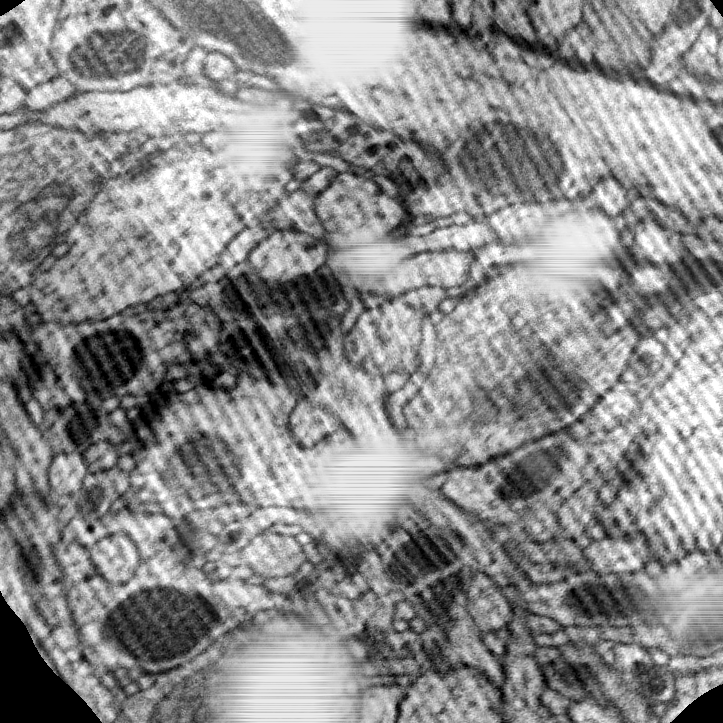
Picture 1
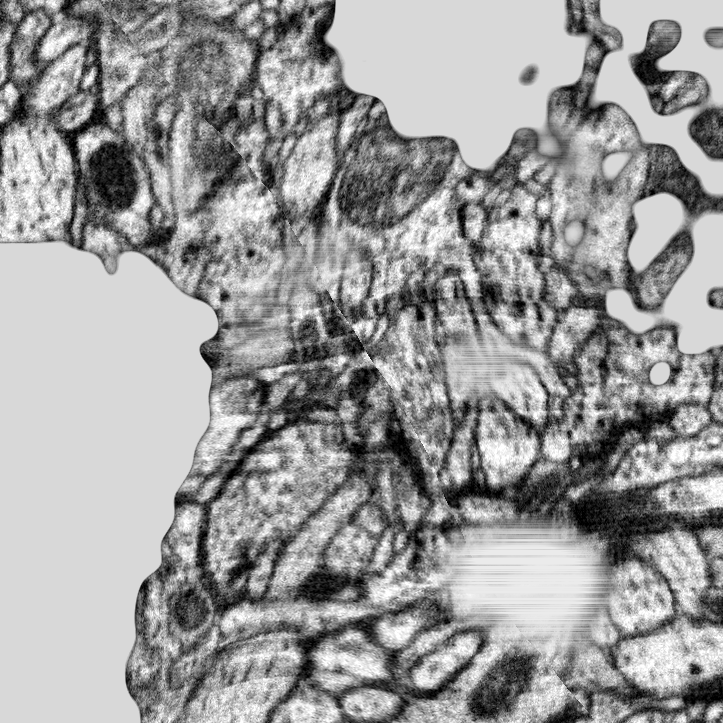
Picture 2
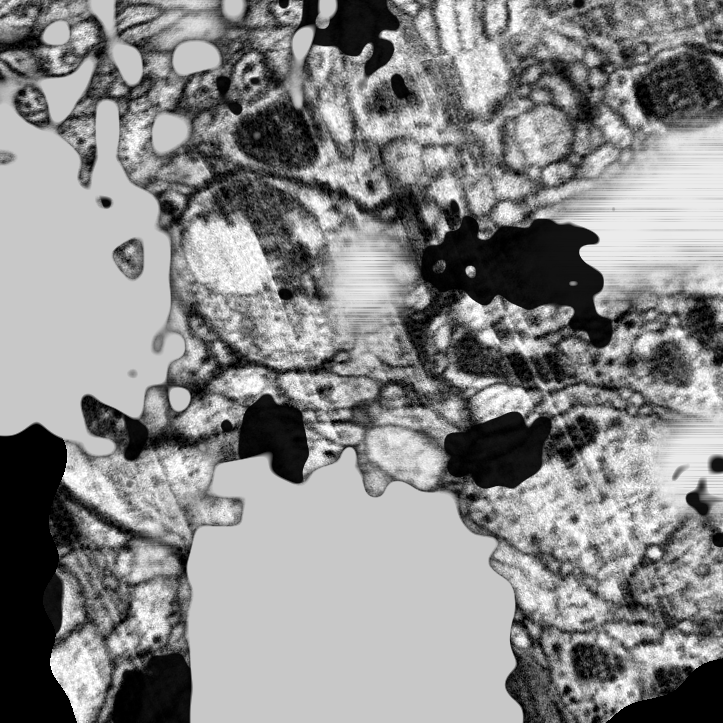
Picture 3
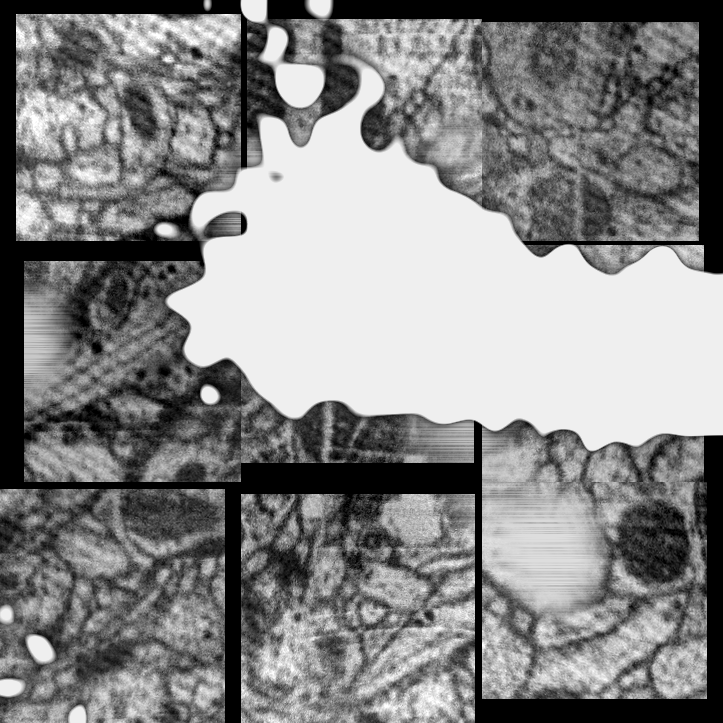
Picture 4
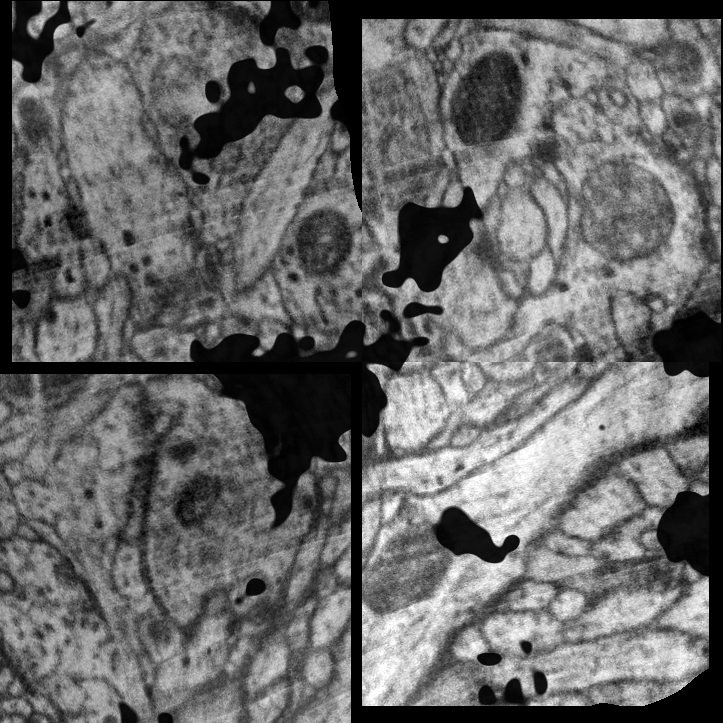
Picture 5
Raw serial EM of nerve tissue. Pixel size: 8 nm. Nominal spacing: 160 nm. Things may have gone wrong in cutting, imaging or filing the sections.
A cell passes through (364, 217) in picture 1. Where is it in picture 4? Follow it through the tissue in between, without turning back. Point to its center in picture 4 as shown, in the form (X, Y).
(688, 667)

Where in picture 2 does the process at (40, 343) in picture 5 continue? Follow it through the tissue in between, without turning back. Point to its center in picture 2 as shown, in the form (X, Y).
(521, 388)

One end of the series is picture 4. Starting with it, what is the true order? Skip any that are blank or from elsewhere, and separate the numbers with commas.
4, 3, 1, 5, 2

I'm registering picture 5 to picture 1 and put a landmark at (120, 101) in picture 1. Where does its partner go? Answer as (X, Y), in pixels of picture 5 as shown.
(268, 239)

